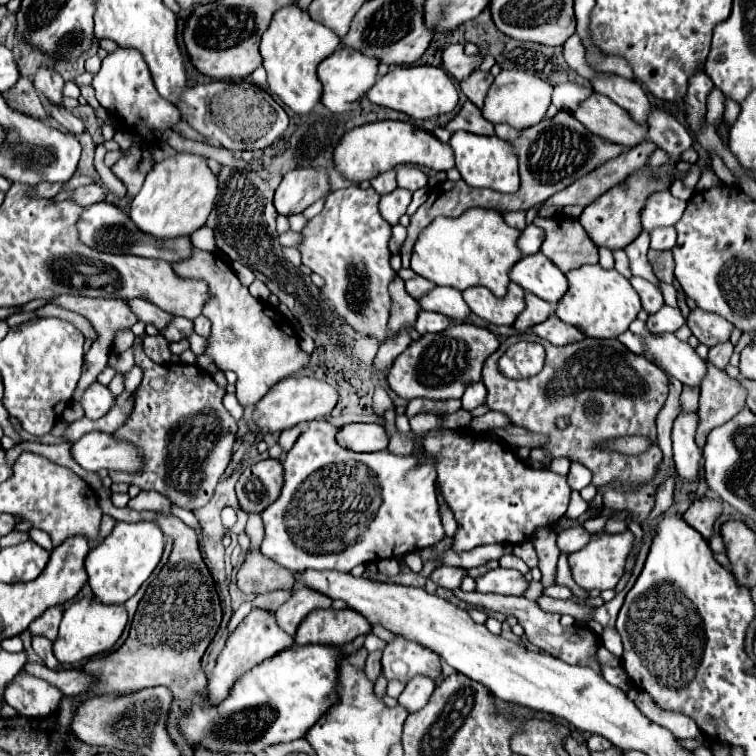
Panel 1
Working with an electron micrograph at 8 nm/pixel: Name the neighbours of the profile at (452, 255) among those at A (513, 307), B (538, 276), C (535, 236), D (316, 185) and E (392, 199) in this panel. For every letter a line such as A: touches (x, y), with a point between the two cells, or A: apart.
A: touches (489, 289)
B: touches (513, 266)
C: touches (517, 246)
D: apart
E: apart

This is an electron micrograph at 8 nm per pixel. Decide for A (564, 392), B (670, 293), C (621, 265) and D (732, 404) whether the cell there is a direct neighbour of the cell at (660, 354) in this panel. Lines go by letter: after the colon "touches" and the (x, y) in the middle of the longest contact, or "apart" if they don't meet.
A: touches (657, 364)
B: apart
C: apart
D: touches (703, 375)

